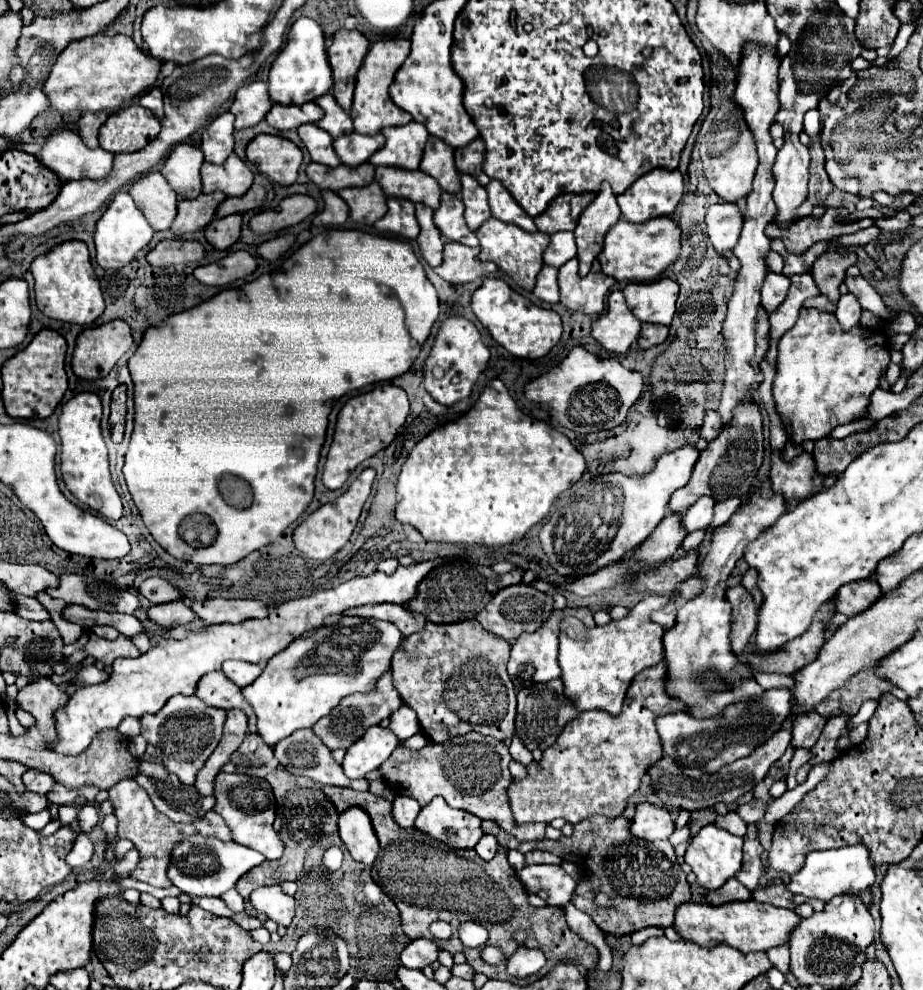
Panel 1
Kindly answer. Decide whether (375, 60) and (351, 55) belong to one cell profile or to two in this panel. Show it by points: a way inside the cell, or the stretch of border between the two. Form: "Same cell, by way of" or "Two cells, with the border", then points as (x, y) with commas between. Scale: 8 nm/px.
Two cells, with the border (349, 112), (353, 101), (356, 75), (362, 66), (364, 57), (366, 57), (369, 51), (370, 43)

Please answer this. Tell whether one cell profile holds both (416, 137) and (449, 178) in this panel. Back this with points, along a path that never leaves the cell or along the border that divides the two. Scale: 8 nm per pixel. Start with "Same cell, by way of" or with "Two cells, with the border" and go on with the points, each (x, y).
Two cells, with the border (419, 170), (419, 166), (423, 157), (424, 147), (429, 135)

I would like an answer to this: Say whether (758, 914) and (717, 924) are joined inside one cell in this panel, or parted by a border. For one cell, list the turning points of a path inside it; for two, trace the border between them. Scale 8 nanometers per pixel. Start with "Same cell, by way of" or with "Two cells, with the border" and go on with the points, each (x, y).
Same cell, by way of (737, 921)

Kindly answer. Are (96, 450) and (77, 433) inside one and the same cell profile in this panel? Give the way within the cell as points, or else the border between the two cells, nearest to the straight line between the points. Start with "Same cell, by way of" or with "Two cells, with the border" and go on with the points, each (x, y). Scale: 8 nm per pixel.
Same cell, by way of (89, 442)

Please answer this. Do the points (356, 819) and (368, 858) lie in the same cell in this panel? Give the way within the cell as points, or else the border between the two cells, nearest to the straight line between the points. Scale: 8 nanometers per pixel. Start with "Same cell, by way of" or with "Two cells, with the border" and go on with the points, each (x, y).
Same cell, by way of (366, 839)

